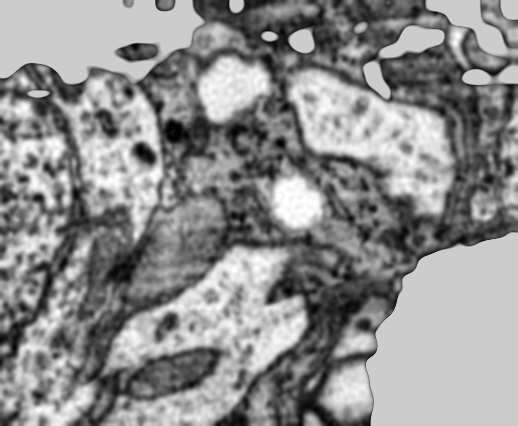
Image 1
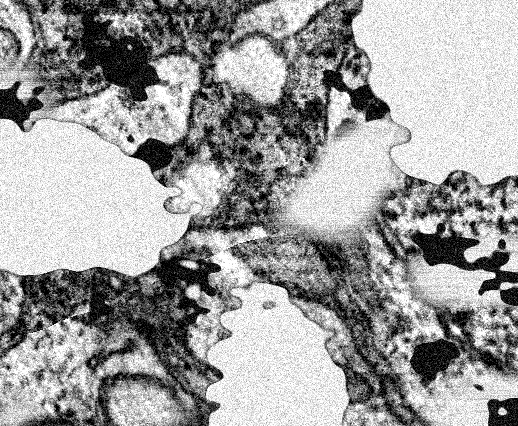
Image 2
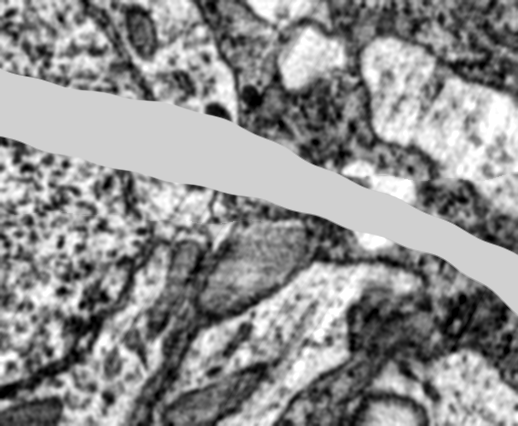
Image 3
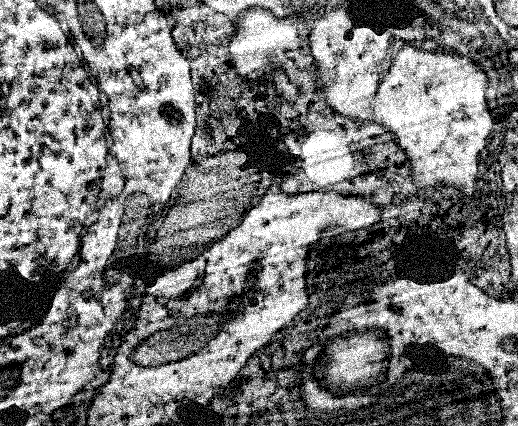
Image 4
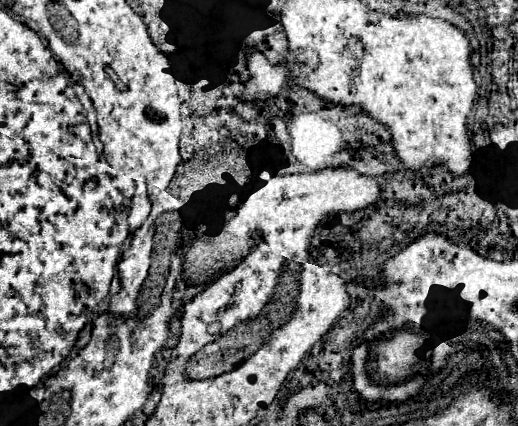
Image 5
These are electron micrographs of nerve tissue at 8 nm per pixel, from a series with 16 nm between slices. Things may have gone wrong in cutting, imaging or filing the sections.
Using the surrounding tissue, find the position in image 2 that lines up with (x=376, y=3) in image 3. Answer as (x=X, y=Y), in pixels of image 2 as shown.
(x=186, y=18)

